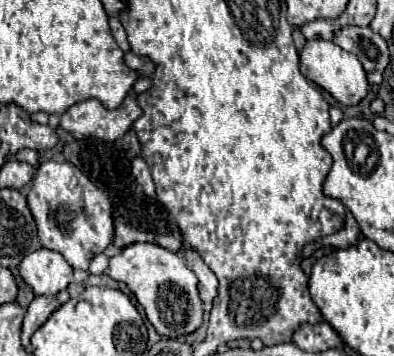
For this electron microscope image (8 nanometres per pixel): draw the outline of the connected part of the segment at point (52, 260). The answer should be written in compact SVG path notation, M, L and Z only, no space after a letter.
M40 248L22 258L18 272L36 296L56 296L72 282L72 268L62 254Z

